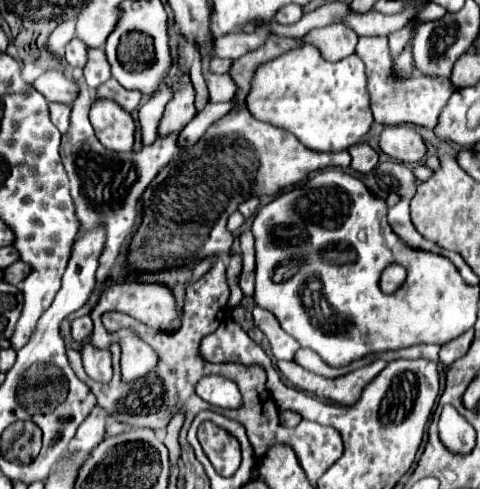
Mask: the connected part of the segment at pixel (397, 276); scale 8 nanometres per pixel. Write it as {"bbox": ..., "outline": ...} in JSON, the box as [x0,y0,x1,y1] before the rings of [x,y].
{"bbox":[381,263,407,293],"outline":[[[393,263],[393,265],[389,265],[389,267],[381,273],[381,289],[383,289],[385,293],[393,293],[393,291],[397,291],[397,289],[403,285],[405,277],[407,277],[405,267]]]}

